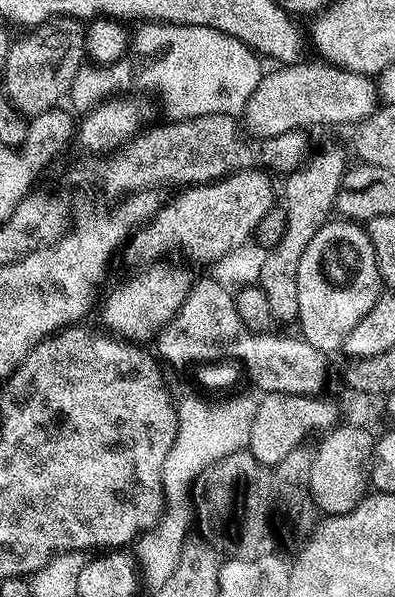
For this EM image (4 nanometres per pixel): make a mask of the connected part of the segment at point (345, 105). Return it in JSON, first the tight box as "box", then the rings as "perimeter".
{"box":[241,62,378,139],"perimeter":[[[326,62],[303,63],[285,64],[262,75],[241,114],[242,127],[256,134],[256,139],[271,138],[289,130],[312,128],[315,125],[351,126],[372,114],[378,107],[378,87],[372,77],[353,73],[340,66],[330,66]]]}

